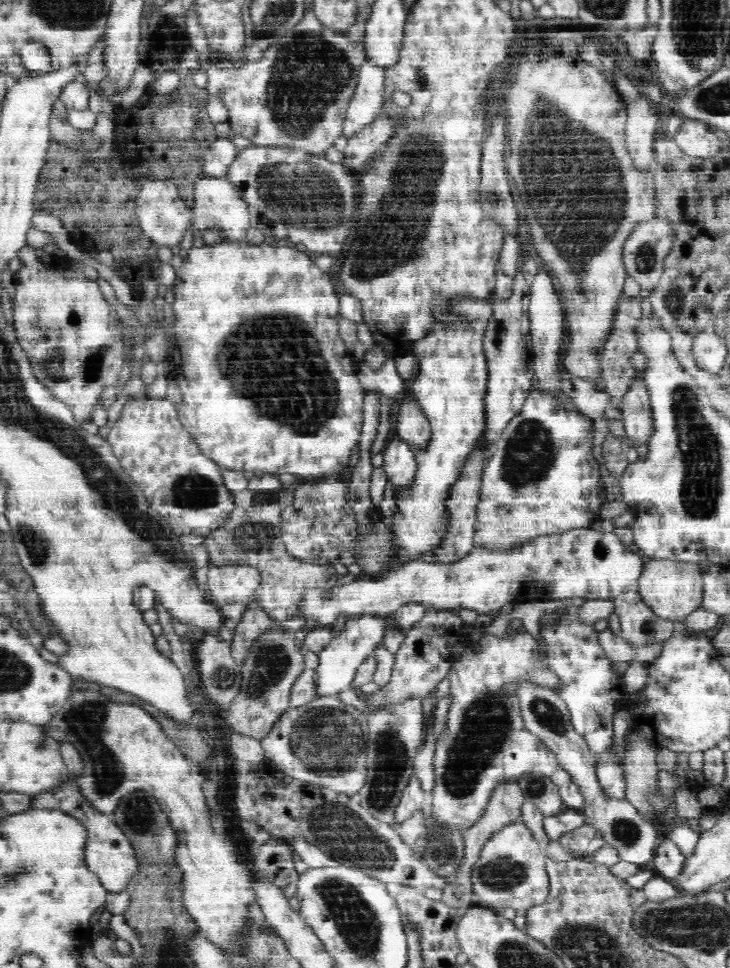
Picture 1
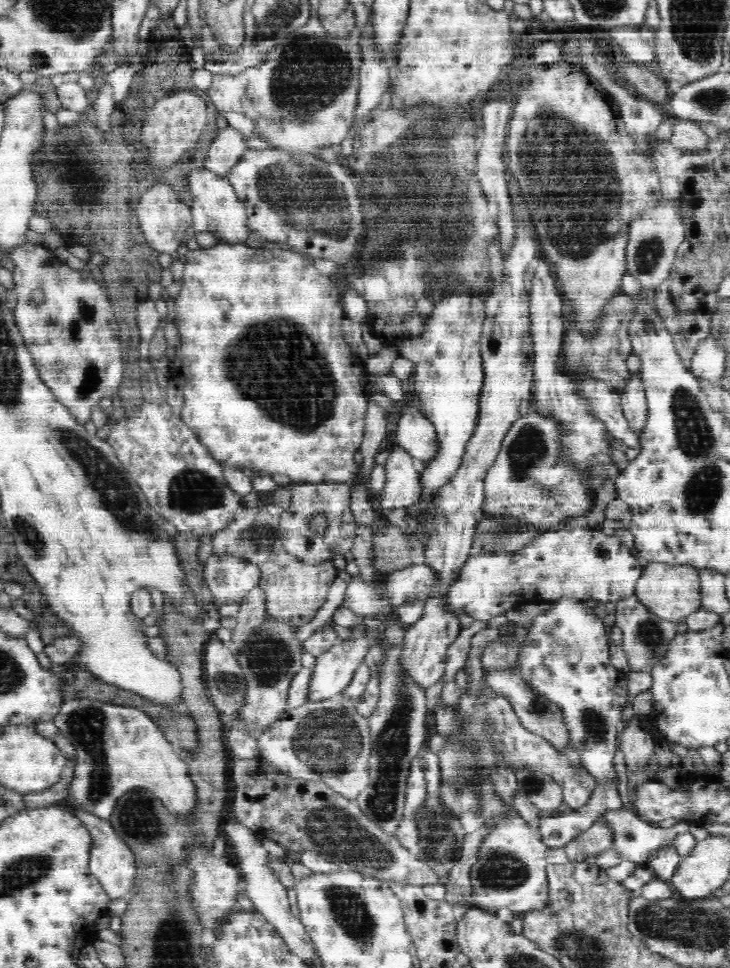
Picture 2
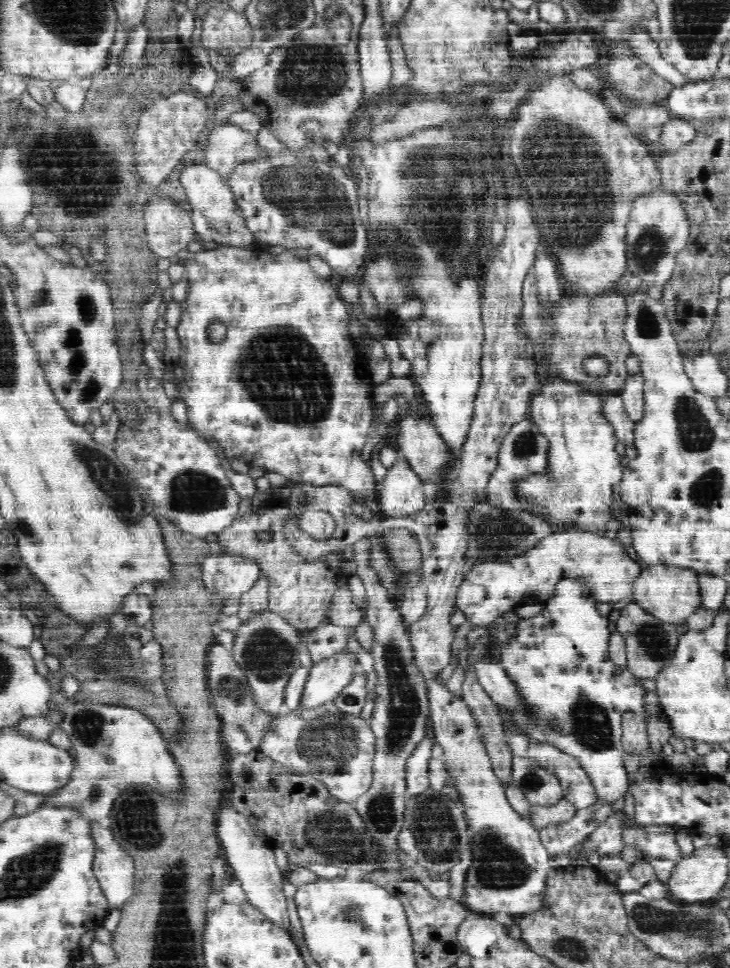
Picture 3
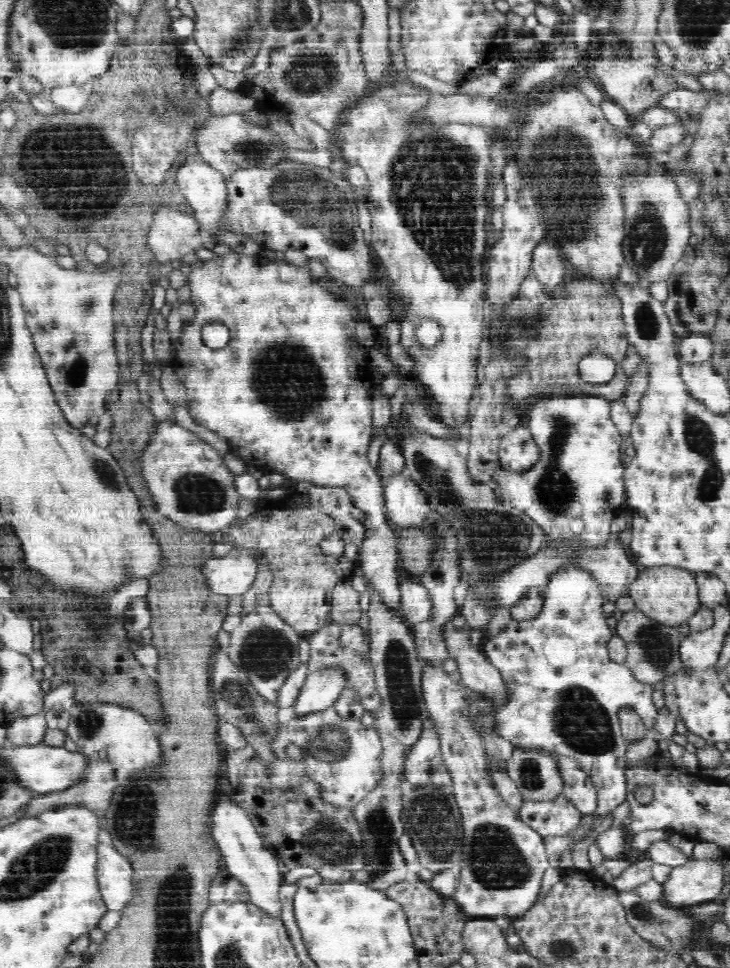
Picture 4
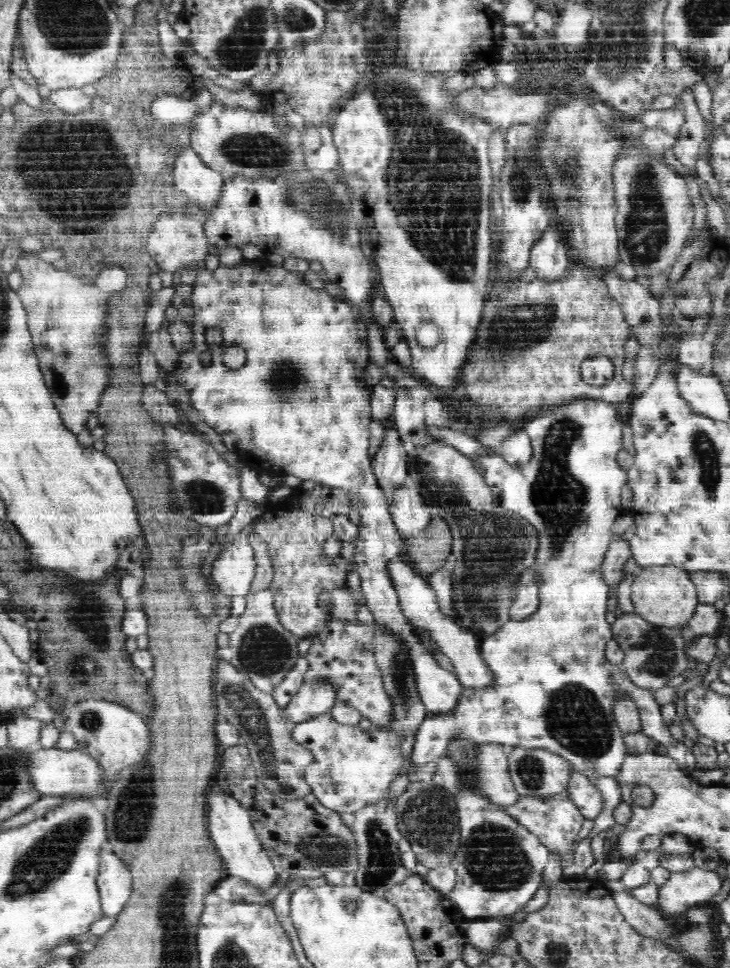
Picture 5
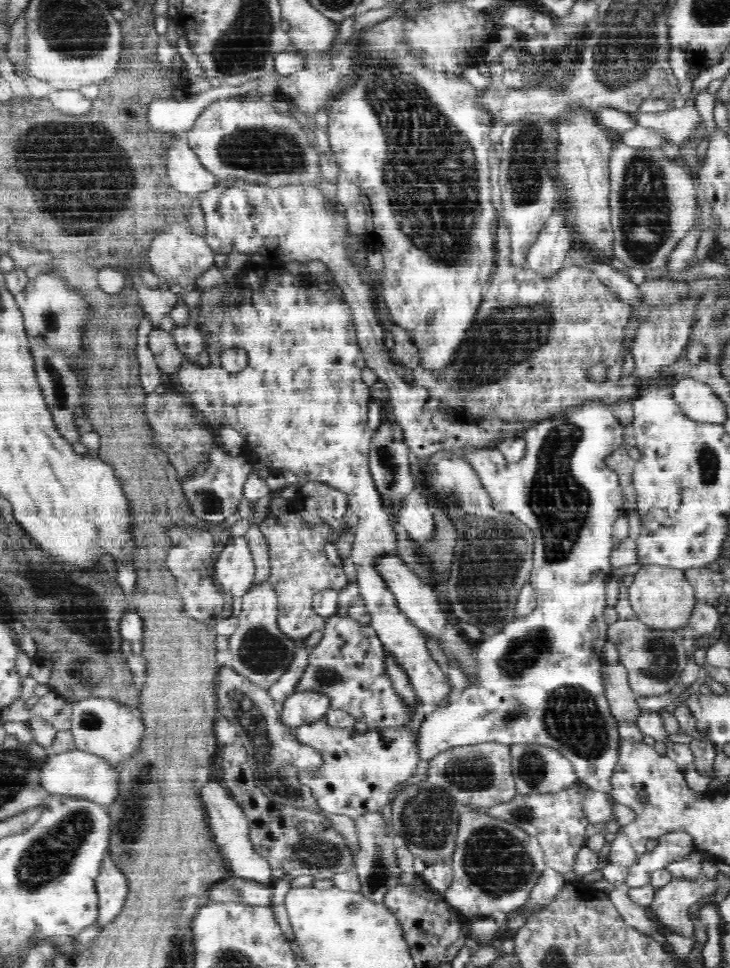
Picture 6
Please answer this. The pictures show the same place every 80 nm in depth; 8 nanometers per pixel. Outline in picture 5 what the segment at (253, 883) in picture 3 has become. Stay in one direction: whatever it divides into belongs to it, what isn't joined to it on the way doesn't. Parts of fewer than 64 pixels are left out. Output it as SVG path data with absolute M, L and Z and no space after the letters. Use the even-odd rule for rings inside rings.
M216 792L208 793L208 798L216 798L212 802L214 810L208 811L209 835L215 849L222 857L227 875L234 875L246 880L256 889L256 895L260 897L260 904L274 910L278 908L278 899L274 898L271 890L278 884L278 868L272 858L266 854L256 829L252 824L249 812L241 804L234 800L226 800L226 796L218 796Z

